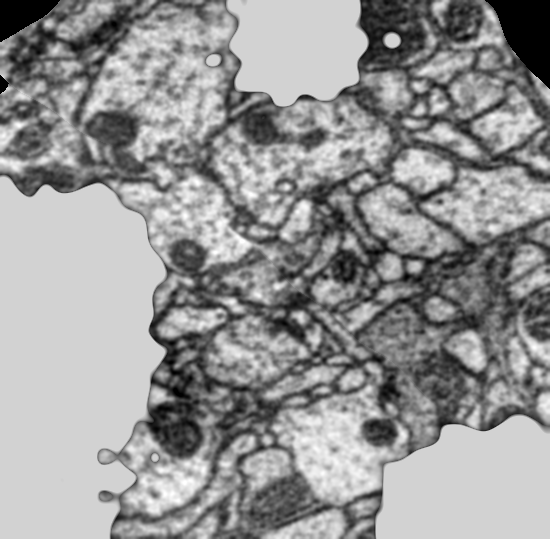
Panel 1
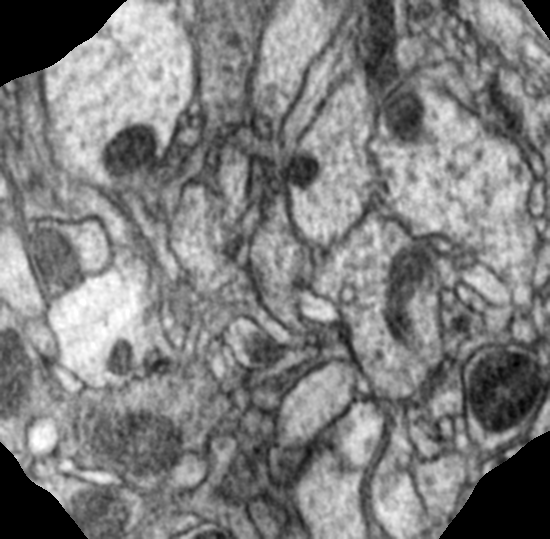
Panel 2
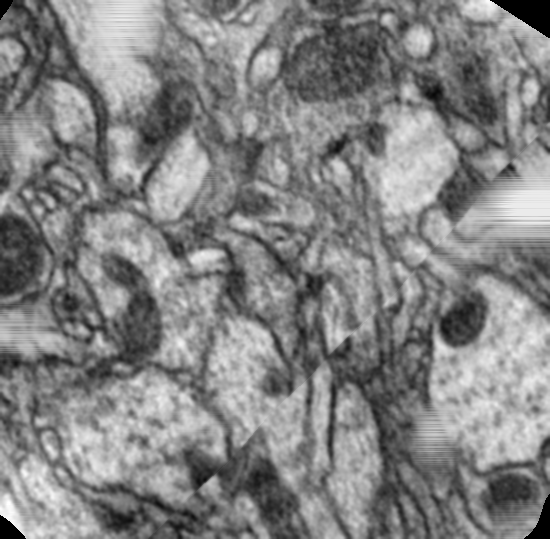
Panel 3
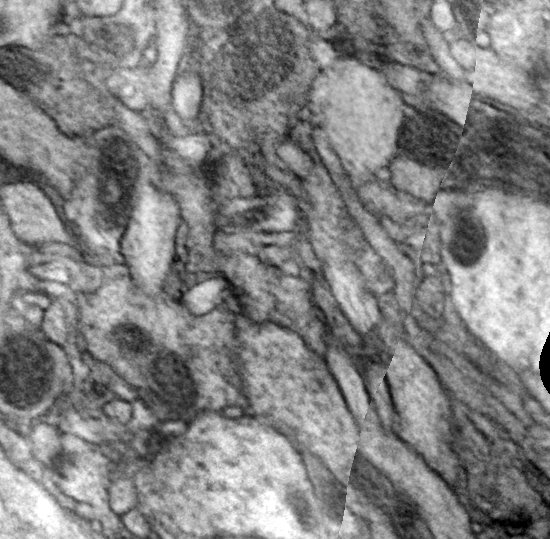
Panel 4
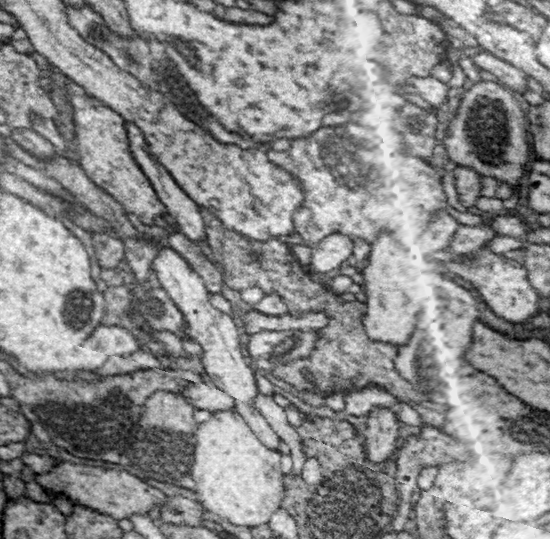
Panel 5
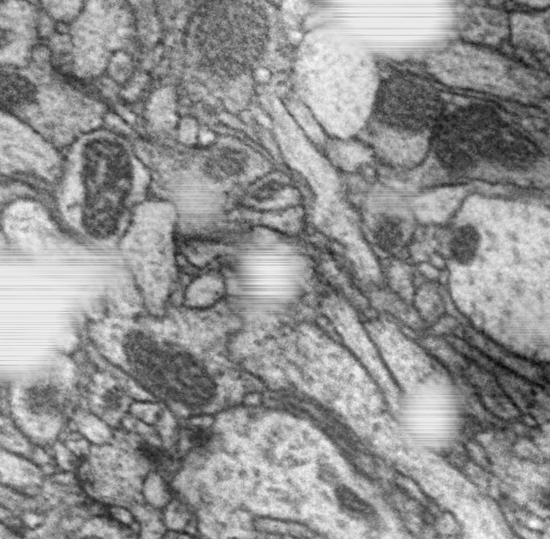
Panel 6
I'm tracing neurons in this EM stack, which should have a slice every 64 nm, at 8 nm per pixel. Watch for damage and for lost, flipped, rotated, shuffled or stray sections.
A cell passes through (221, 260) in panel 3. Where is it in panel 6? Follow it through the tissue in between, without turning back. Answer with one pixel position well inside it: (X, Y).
(200, 292)

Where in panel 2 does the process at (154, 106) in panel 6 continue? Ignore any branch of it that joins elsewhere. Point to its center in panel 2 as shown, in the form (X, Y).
(189, 472)

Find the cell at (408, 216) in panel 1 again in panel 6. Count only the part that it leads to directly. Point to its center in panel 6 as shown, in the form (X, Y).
(149, 246)

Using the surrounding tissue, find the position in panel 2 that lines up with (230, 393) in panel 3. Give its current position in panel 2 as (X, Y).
(351, 179)

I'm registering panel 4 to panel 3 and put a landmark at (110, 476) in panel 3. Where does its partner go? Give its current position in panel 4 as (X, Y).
(203, 530)

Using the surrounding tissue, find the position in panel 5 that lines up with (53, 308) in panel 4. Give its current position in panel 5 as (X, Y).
(470, 200)

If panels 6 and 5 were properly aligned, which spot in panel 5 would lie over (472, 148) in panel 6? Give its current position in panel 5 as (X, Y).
(98, 410)

